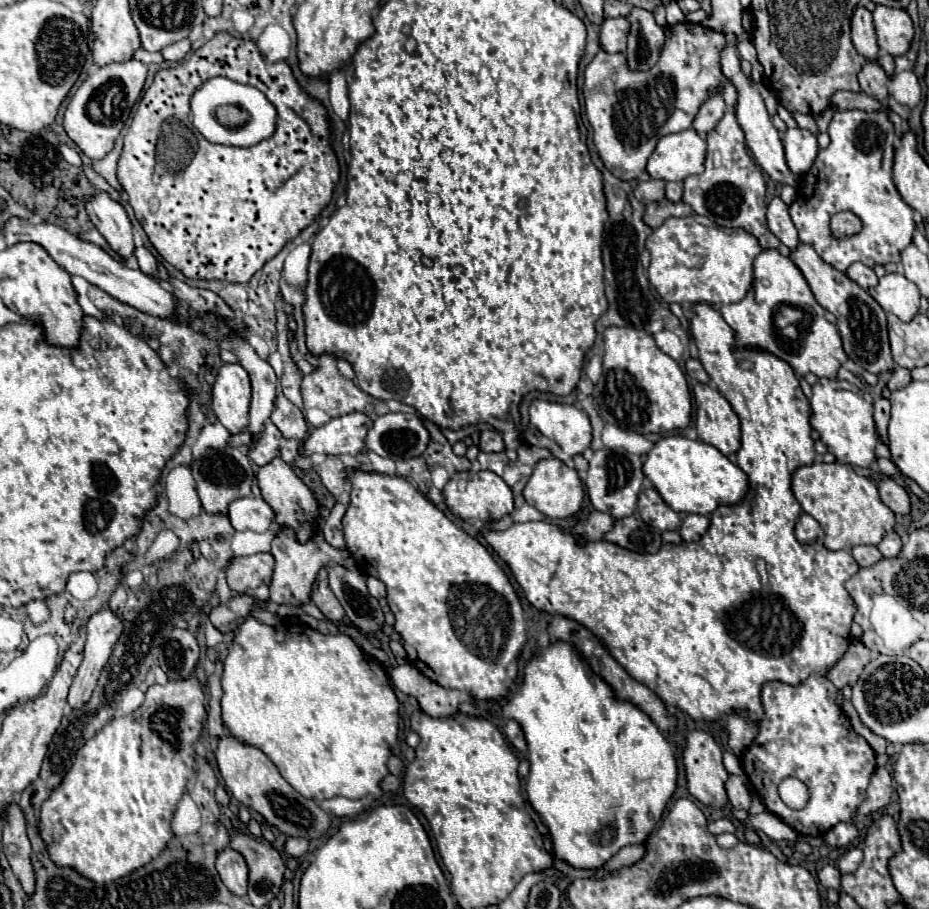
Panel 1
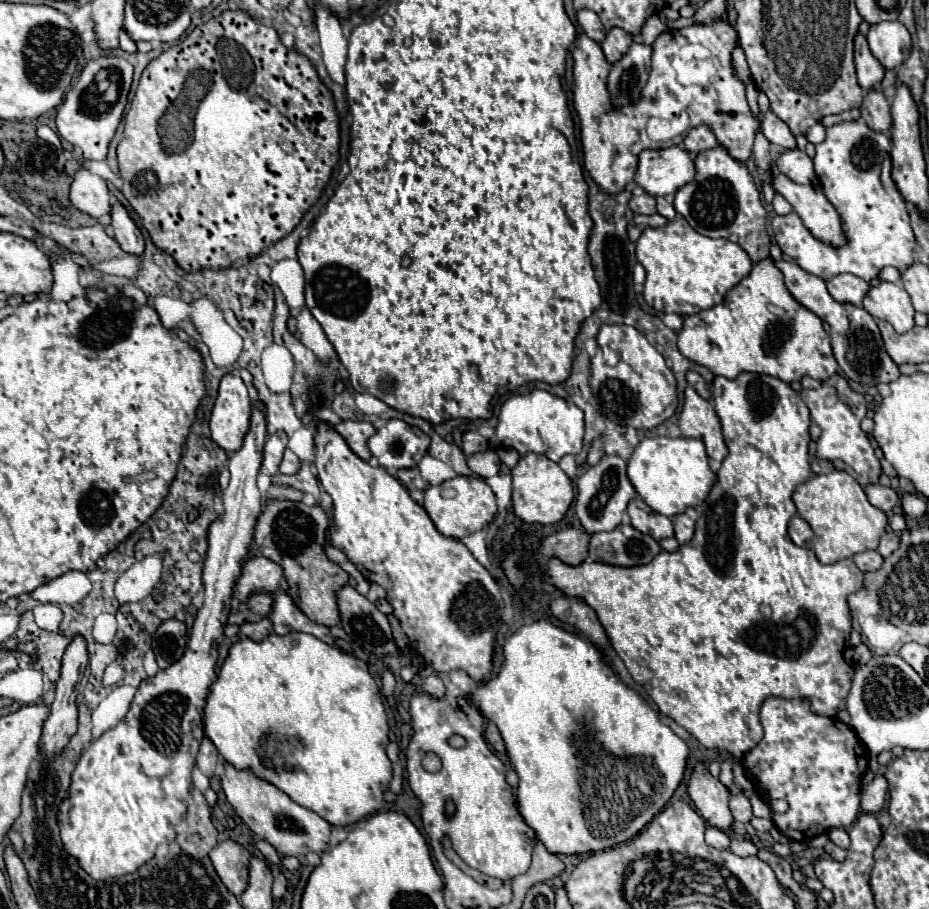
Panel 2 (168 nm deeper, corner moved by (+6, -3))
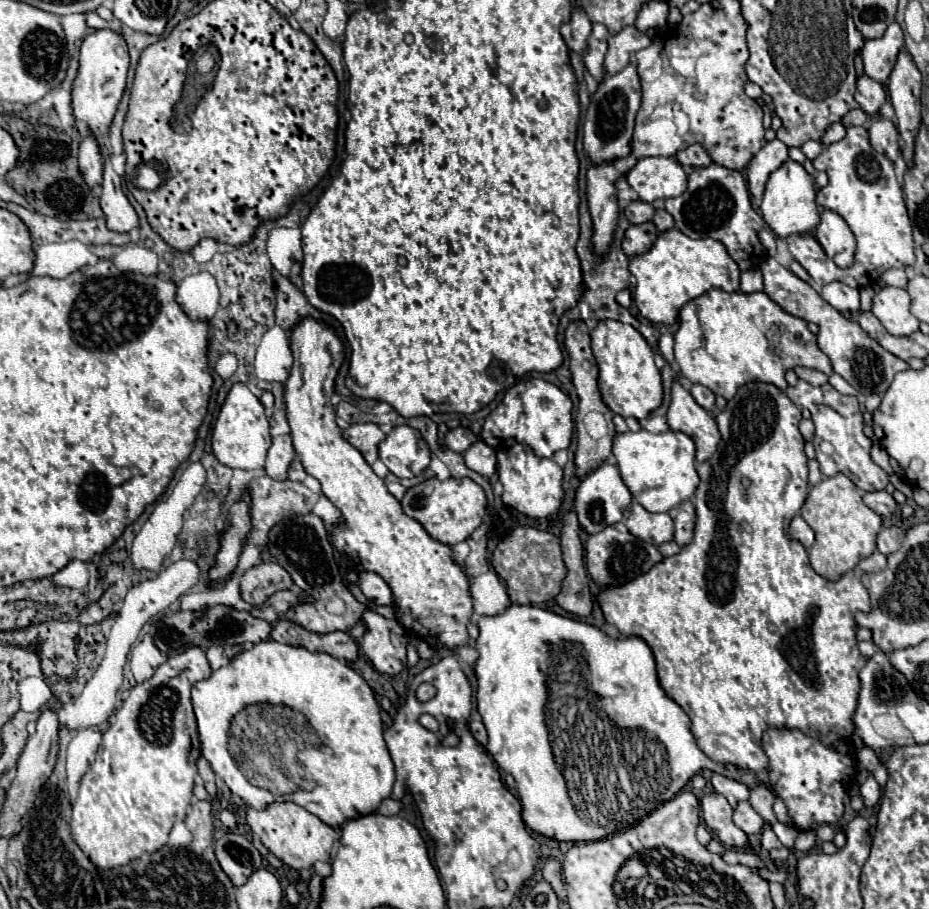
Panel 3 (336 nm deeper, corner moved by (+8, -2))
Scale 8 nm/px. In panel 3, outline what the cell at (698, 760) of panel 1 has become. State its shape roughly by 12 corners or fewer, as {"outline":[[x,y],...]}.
{"outline":[[711,791],[701,797],[703,821],[727,847],[745,847],[729,801]]}

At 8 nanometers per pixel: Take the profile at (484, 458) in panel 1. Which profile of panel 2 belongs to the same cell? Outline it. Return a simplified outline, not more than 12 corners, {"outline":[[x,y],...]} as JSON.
{"outline":[[493,450],[467,458],[467,466],[481,478],[499,474],[501,460]]}

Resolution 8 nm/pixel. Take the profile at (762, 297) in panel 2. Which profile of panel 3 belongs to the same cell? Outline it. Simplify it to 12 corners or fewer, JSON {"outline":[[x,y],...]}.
{"outline":[[711,289],[679,311],[683,377],[731,399],[833,373],[809,323],[765,291]]}

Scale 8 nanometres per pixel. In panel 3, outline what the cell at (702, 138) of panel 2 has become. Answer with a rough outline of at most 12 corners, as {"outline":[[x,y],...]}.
{"outline":[[699,143],[685,147],[675,159],[685,167],[709,165],[711,157]]}

